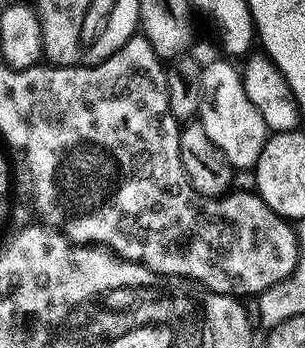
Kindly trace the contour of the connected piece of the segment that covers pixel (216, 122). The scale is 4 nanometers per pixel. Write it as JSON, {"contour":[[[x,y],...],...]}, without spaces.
{"contour":[[[225,58],[222,59],[202,67],[197,118],[204,133],[208,133],[208,137],[212,137],[216,145],[220,145],[224,157],[228,157],[235,169],[252,169],[258,164],[258,158],[268,138],[264,117],[260,117],[260,112],[257,111],[256,105],[252,105],[248,93],[244,93],[241,70],[237,66],[225,63],[230,62]]]}

